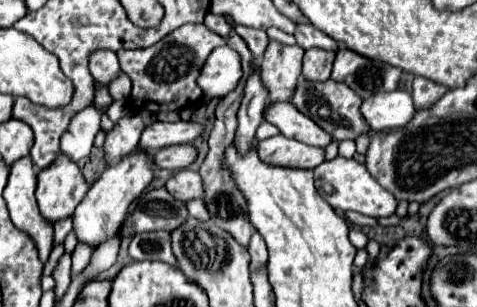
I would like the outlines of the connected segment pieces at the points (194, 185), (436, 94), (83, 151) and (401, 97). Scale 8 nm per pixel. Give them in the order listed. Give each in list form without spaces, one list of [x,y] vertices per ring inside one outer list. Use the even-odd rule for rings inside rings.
[[[182,169],[174,177],[170,177],[166,183],[166,189],[172,197],[180,201],[192,201],[204,195],[202,177],[196,171],[188,171],[188,169]]]
[[[416,77],[414,79],[414,105],[416,109],[432,109],[432,103],[436,103],[442,95],[446,93],[446,87],[444,85],[438,85],[438,83],[432,83],[432,81],[426,81],[424,77]]]
[[[90,105],[72,117],[68,129],[60,137],[60,149],[72,161],[78,163],[80,159],[90,155],[98,129],[100,129],[100,111]]]
[[[390,91],[390,93],[376,93],[374,97],[366,99],[360,107],[364,119],[370,123],[374,131],[392,131],[402,129],[412,121],[416,109],[412,105],[412,97],[406,91]]]

